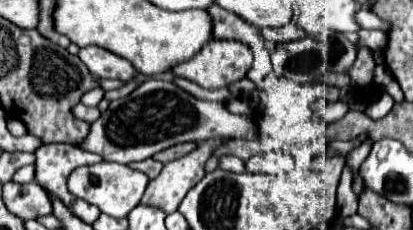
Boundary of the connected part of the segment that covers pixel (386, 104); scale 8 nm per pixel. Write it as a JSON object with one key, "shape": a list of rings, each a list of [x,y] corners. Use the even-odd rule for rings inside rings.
{"shape":[[[382,92],[382,94],[380,94],[380,100],[378,100],[376,104],[370,104],[364,112],[366,112],[370,118],[378,120],[378,118],[384,118],[384,116],[392,110],[392,106],[394,106],[392,96],[390,96],[388,92]]]}

